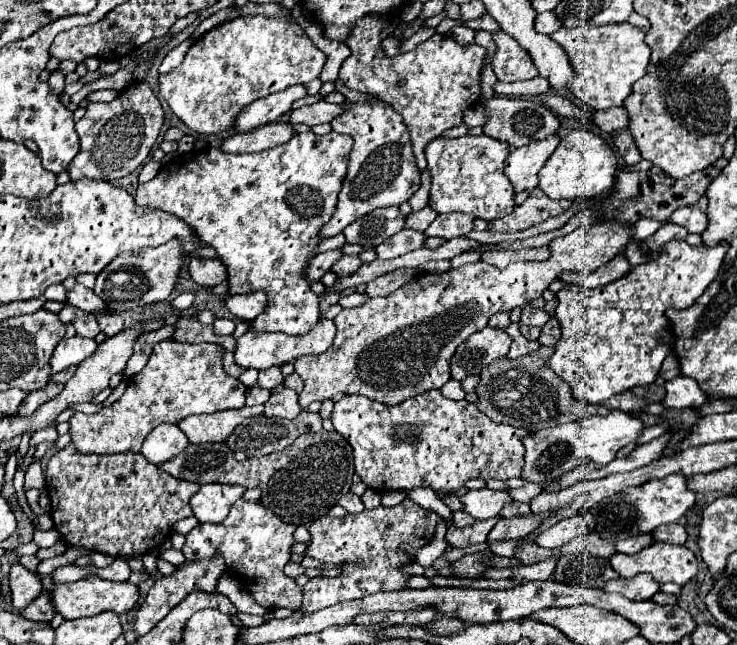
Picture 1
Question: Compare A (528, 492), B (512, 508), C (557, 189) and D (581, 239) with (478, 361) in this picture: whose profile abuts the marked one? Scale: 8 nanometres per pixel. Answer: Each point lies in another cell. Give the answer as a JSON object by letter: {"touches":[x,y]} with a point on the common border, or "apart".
{"A":"apart","B":"apart","C":"apart","D":{"touches":[459,345]}}

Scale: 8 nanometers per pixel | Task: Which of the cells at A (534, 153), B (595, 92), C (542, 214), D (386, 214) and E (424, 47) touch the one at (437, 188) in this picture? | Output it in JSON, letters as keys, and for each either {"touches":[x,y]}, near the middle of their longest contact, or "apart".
{"A":{"touches":[506,174]},"B":"apart","C":{"touches":[505,215]},"D":"apart","E":{"touches":[424,148]}}

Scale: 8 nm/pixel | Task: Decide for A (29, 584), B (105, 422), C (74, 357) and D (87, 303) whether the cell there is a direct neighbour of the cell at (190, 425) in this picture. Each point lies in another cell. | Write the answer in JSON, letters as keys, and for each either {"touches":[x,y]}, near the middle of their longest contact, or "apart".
{"A":"apart","B":{"touches":[210,413]},"C":"apart","D":"apart"}

